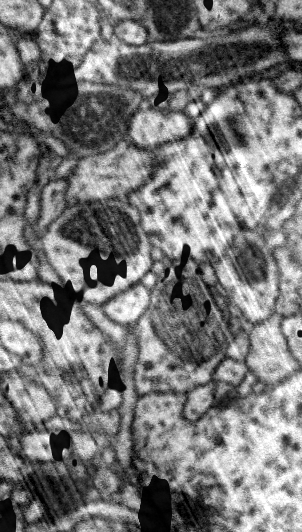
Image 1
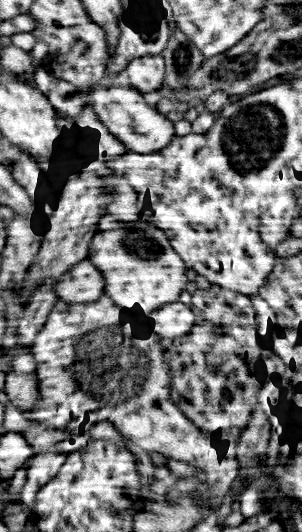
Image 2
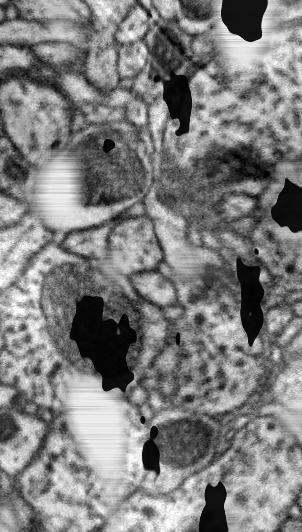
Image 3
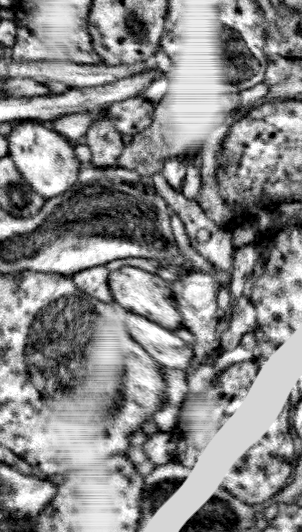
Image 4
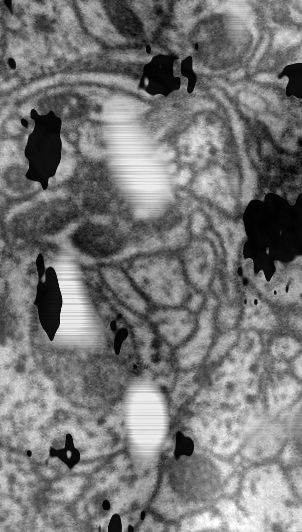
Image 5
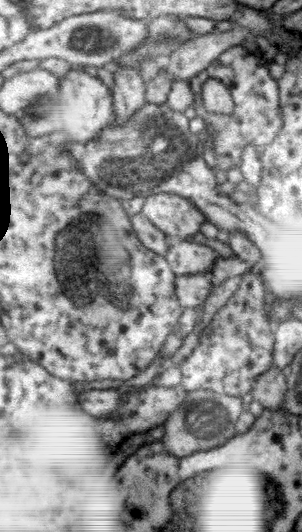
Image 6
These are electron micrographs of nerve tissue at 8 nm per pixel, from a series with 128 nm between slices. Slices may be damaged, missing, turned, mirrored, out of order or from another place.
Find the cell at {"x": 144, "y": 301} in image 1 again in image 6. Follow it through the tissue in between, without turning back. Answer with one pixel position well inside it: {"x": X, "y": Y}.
{"x": 188, "y": 258}

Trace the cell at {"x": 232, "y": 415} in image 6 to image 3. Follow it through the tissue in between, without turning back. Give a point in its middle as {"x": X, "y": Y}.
{"x": 183, "y": 445}

